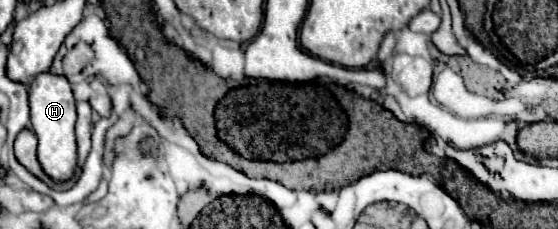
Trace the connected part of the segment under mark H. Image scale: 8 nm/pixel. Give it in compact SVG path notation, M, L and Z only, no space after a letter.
M49 71L39 73L29 87L29 105L31 105L31 125L37 133L39 147L37 157L45 173L55 181L65 181L73 175L77 165L77 145L75 145L75 99L73 89L67 77L53 75Z

